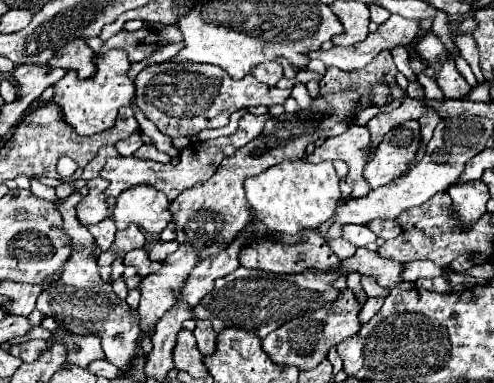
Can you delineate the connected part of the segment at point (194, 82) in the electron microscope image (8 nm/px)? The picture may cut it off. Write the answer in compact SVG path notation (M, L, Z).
M162 62L146 66L134 80L136 86L136 104L146 114L156 128L170 136L196 136L204 128L220 128L228 124L232 112L250 106L272 106L284 104L292 90L280 90L276 86L266 86L254 76L244 76L242 80L230 78L222 68L212 64L194 64L194 62Z

